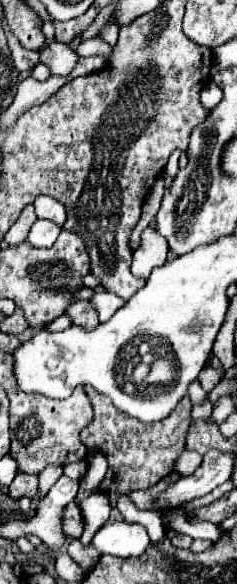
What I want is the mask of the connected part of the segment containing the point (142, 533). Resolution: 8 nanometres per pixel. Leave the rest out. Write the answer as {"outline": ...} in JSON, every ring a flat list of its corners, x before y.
{"outline":[[106,523,92,539,92,545,116,557,140,557,150,541,146,529,138,523]]}

